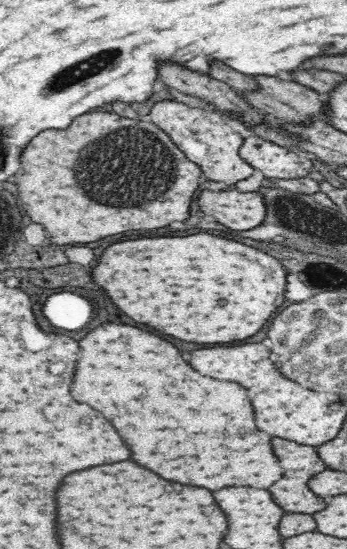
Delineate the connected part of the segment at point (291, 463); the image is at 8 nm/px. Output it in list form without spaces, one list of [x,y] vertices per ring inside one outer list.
[[[272,439],[272,447],[276,451],[276,457],[280,457],[280,461],[284,463],[284,477],[274,483],[270,487],[272,491],[272,497],[274,501],[284,509],[284,511],[290,511],[290,513],[316,513],[316,511],[322,511],[326,507],[324,499],[314,495],[310,489],[308,489],[308,481],[312,479],[310,475],[316,475],[316,473],[322,473],[326,469],[324,461],[320,459],[320,455],[316,453],[314,447],[304,447],[304,445],[298,445],[298,443],[292,443],[292,441],[286,441],[286,439]]]

